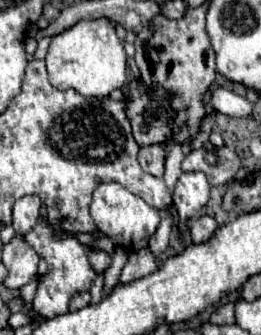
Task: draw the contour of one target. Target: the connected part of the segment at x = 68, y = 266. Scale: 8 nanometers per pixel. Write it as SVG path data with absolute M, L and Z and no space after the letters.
M40 218L36 228L32 228L24 238L26 242L40 254L44 256L46 264L48 264L48 274L38 278L38 290L34 296L34 310L44 316L44 318L54 318L58 314L66 314L68 312L68 302L72 300L74 294L80 292L88 292L90 286L94 284L98 272L92 268L88 256L86 256L86 248L74 238L58 238L56 236L58 228L54 228L46 218Z

